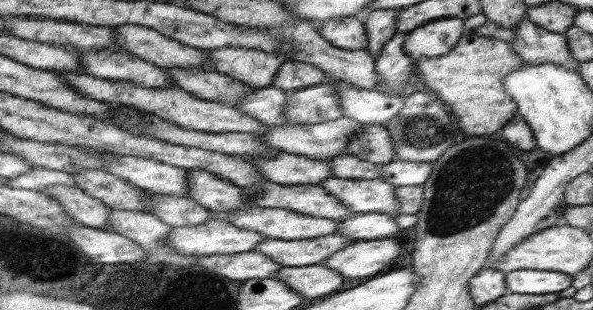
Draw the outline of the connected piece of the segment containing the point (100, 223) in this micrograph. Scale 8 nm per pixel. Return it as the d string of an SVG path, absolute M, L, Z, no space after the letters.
M47 186L47 188L37 191L57 199L63 205L63 209L67 211L67 215L76 223L89 228L108 230L110 206L89 196L80 188L76 186Z

